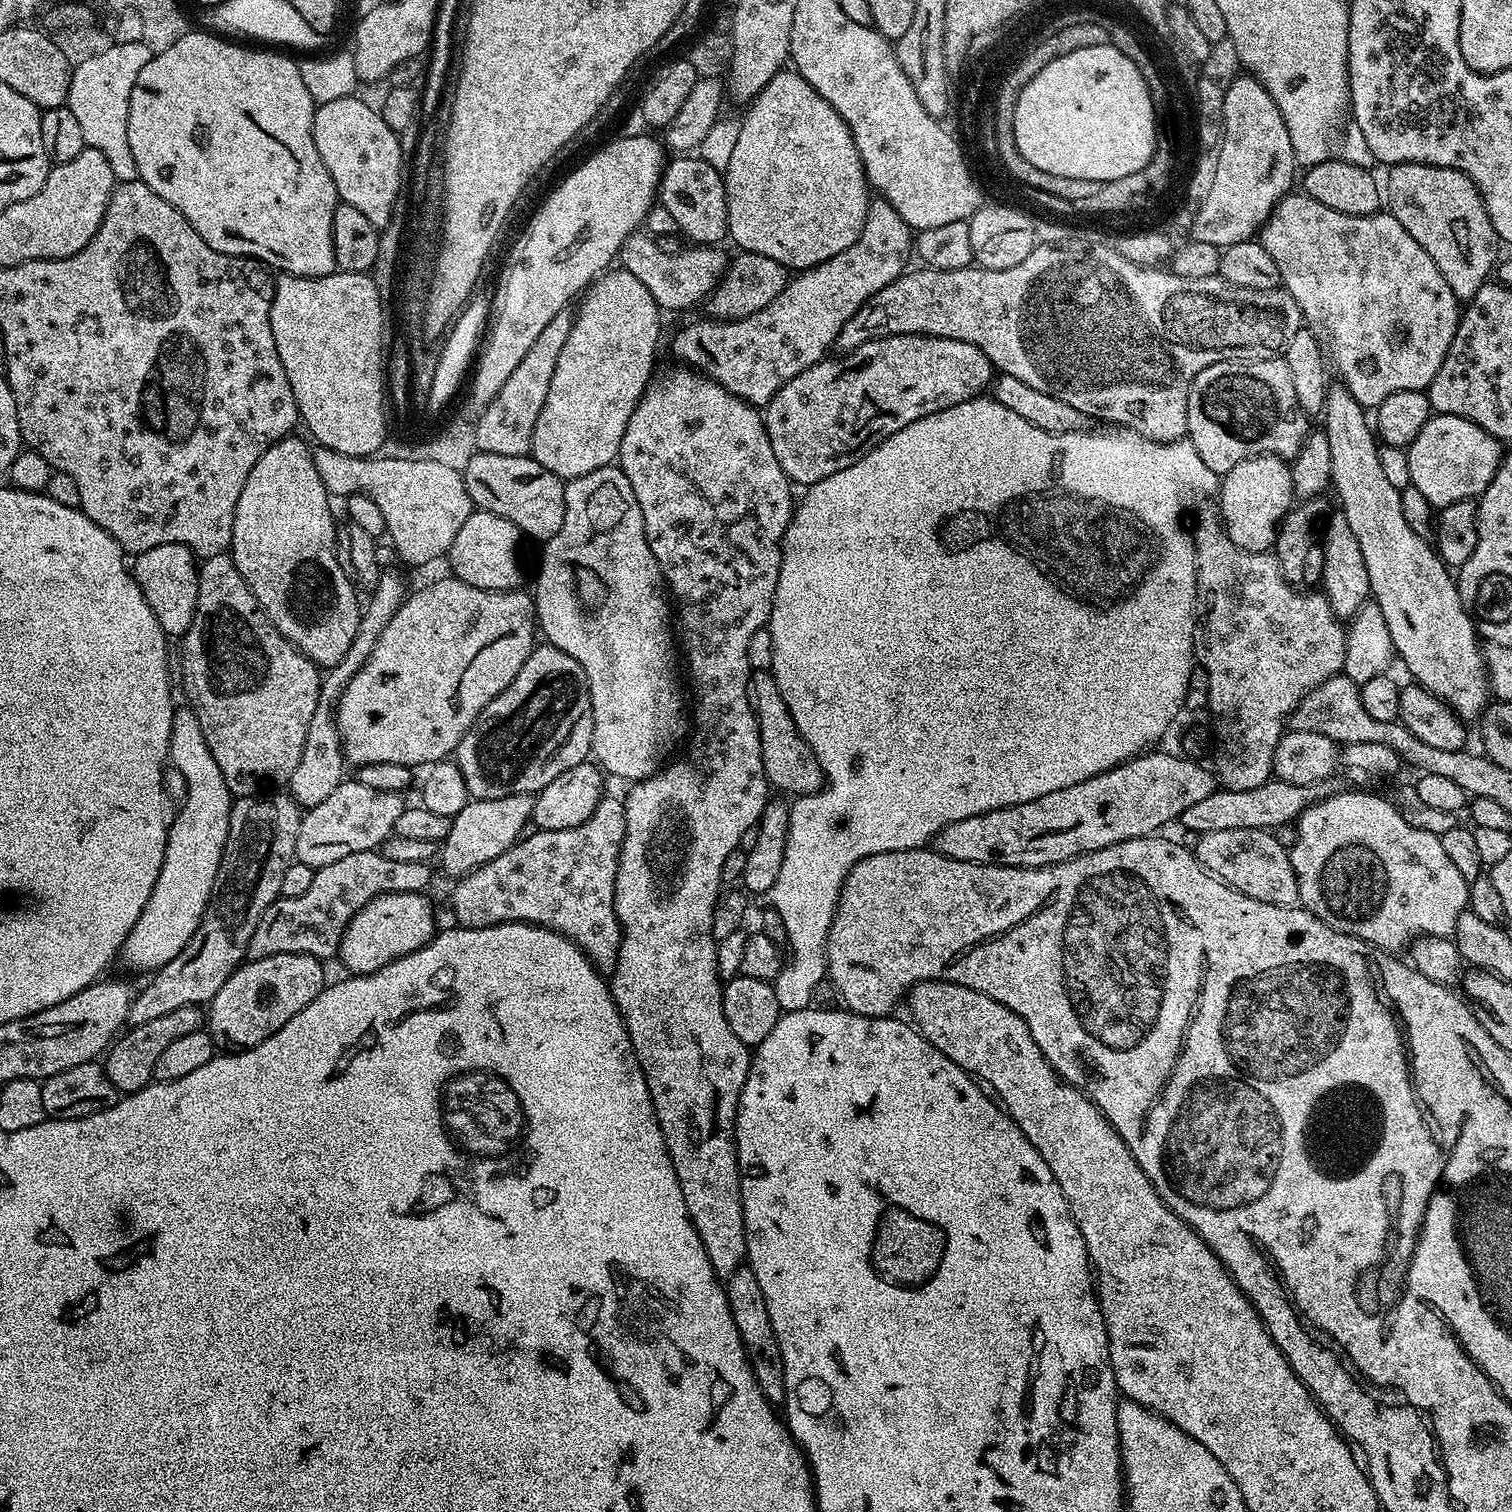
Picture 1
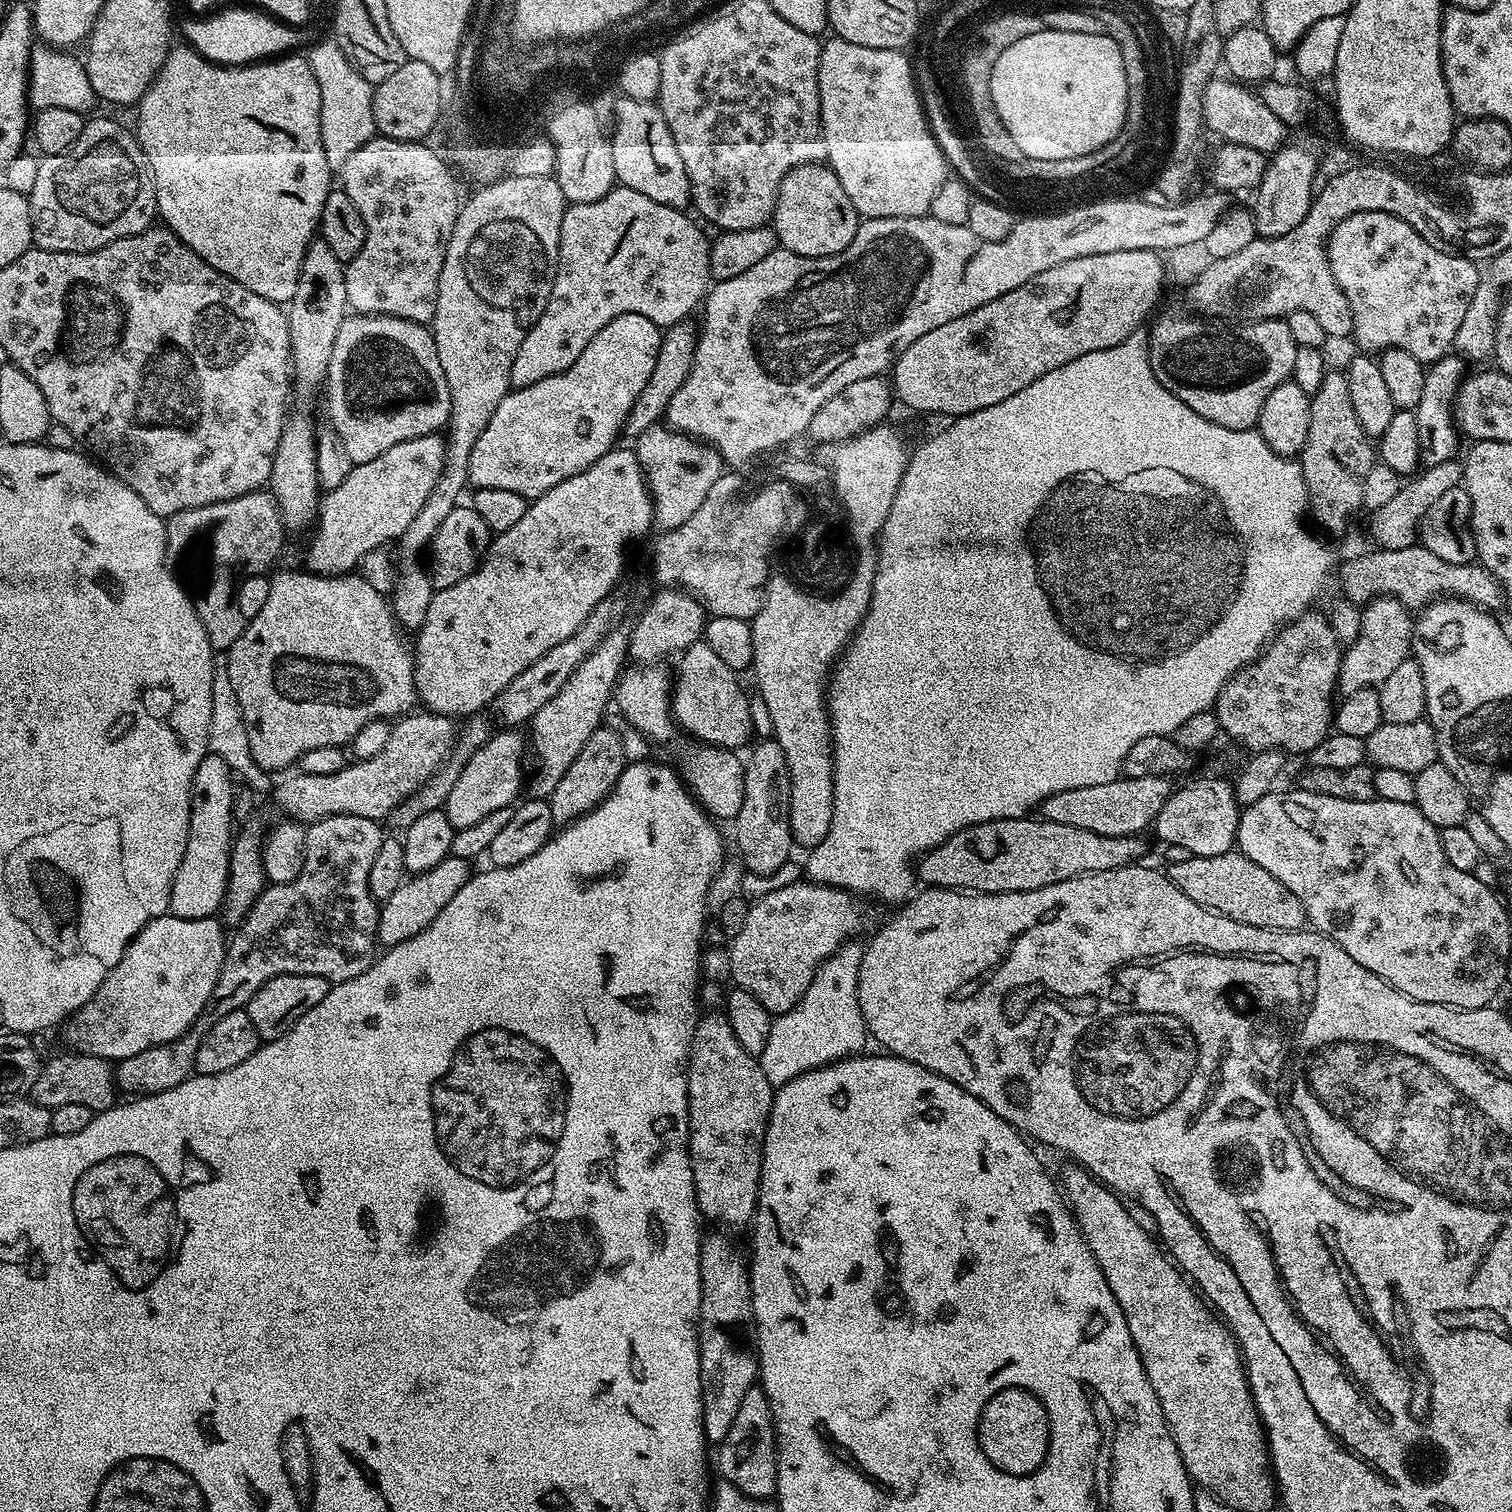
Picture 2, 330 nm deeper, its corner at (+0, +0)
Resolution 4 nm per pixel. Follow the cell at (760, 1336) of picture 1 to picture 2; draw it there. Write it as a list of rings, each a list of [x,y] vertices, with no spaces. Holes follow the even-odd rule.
[[[757,1386],[746,1390],[730,1434],[718,1445],[714,1464],[720,1467],[719,1475],[734,1484],[744,1495],[752,1499],[768,1500],[776,1495],[776,1423],[770,1410],[770,1402],[764,1389]]]

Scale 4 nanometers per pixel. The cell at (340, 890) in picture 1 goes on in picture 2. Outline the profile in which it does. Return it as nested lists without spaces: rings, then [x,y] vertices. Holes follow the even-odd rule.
[[[323,816],[321,820],[311,821],[307,825],[304,833],[304,865],[298,878],[294,878],[294,882],[265,887],[247,918],[233,931],[236,933],[233,936],[231,933],[213,993],[188,1031],[174,1041],[142,1050],[115,1065],[116,1086],[121,1093],[129,1092],[127,1095],[132,1098],[153,1096],[187,1080],[196,1067],[196,1055],[202,1038],[206,1038],[206,1034],[210,1034],[212,1027],[226,1018],[226,1014],[239,1008],[247,1009],[250,998],[254,998],[254,994],[258,994],[258,990],[274,978],[286,974],[306,974],[340,984],[368,971],[378,949],[376,927],[380,910],[378,902],[370,894],[370,866],[378,855],[378,846],[382,846],[386,839],[385,833],[380,833],[380,828],[377,821],[357,816]]]

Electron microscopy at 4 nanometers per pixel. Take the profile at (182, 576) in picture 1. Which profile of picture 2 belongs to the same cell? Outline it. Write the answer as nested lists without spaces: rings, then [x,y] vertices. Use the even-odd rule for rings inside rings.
[[[264,490],[242,494],[210,506],[182,510],[167,517],[166,527],[171,551],[180,555],[180,564],[188,571],[186,587],[202,626],[206,626],[210,646],[213,650],[232,648],[246,623],[246,616],[236,605],[236,580],[267,573],[284,548],[286,529],[276,500]]]

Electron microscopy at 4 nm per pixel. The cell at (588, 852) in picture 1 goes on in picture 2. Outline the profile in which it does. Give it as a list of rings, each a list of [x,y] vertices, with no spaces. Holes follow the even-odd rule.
[[[602,726],[590,734],[590,742],[582,746],[582,754],[570,762],[570,770],[562,774],[562,782],[554,786],[554,794],[550,797],[552,819],[557,825],[563,826],[577,820],[587,812],[592,812],[605,798],[612,793],[612,787],[624,773],[624,740],[609,726]]]

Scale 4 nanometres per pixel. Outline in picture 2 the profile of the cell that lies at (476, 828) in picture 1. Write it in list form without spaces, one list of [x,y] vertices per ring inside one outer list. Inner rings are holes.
[[[451,855],[438,862],[434,870],[409,875],[404,884],[398,886],[398,890],[394,890],[394,894],[390,894],[390,898],[386,898],[379,905],[377,941],[381,945],[391,946],[398,942],[406,942],[406,938],[414,938],[414,934],[422,934],[422,930],[426,930],[426,926],[430,926],[430,922],[438,918],[442,906],[446,906],[446,902],[450,902],[450,898],[454,898],[454,894],[462,890],[470,875],[468,868],[469,861]]]

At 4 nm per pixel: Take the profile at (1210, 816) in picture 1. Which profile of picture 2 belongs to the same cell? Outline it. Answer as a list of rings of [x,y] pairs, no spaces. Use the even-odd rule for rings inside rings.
[[[1021,818],[1019,820],[991,820],[964,828],[958,834],[954,834],[944,844],[937,848],[931,848],[918,860],[918,876],[925,885],[933,888],[954,888],[969,892],[1025,892],[1026,890],[1038,890],[1042,886],[1054,886],[1054,882],[1066,882],[1075,876],[1085,876],[1087,872],[1105,872],[1115,868],[1125,868],[1127,864],[1137,863],[1144,852],[1143,839],[1140,836],[1107,836],[1106,834],[1094,834],[1090,830],[1078,830],[1074,826],[1062,826],[1058,822],[1050,822],[1043,818]]]

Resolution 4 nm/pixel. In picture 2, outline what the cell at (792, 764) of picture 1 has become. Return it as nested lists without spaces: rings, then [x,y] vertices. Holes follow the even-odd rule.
[[[697,642],[691,644],[689,648],[685,648],[682,655],[679,657],[680,660],[680,669],[677,672],[674,672],[674,683],[672,686],[672,719],[681,729],[684,728],[689,732],[689,737],[695,738],[697,741],[712,744],[715,748],[726,748],[729,750],[740,750],[740,747],[747,742],[748,739],[754,735],[754,729],[752,727],[752,719],[750,718],[750,710],[748,709],[748,692],[746,688],[743,688],[739,684],[737,673],[730,670],[730,666],[726,666],[726,662],[722,662],[722,658],[718,658],[718,654],[714,654],[714,650],[710,650],[710,646],[703,642]]]

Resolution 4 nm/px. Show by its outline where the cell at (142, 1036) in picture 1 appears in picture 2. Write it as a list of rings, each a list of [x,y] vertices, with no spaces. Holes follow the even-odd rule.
[[[69,1051],[69,1056],[56,1056],[43,1061],[38,1078],[34,1082],[30,1099],[43,1108],[58,1106],[86,1106],[94,1114],[105,1112],[118,1100],[116,1074],[113,1065],[102,1057],[88,1056],[86,1053]]]

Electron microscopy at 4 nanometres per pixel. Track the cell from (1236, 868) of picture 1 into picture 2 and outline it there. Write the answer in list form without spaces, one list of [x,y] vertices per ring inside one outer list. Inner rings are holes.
[[[1231,850],[1218,857],[1189,855],[1184,859],[1186,860],[1180,860],[1166,868],[1166,875],[1174,882],[1174,886],[1178,886],[1178,890],[1182,890],[1182,894],[1186,894],[1186,898],[1198,902],[1198,906],[1209,908],[1211,912],[1218,912],[1221,916],[1229,916],[1231,920],[1237,920],[1246,926],[1271,928],[1274,932],[1295,932],[1305,927],[1306,917],[1300,899],[1286,890],[1286,886],[1282,886],[1282,882],[1278,882],[1274,874],[1262,870],[1258,862],[1250,862],[1250,858],[1246,858],[1239,850]]]

